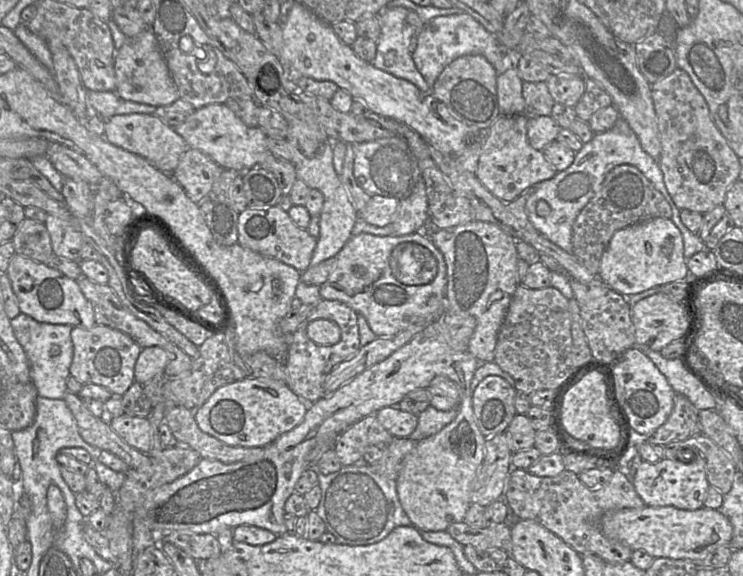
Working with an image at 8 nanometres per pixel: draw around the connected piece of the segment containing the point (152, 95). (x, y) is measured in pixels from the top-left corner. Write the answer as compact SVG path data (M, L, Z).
M150 28L133 38L128 38L124 45L117 50L114 71L115 92L124 100L158 107L172 104L180 98L158 41Z

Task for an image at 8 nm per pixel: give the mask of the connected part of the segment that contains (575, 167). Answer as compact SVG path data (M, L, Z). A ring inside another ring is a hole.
M619 117L611 129L595 133L589 142L583 144L582 148L575 153L575 159L567 169L533 186L533 192L527 198L525 205L529 221L548 240L564 251L572 253L572 227L576 217L598 192L606 174L616 166L623 164L638 168L668 203L674 203L664 183L663 172L658 160L643 150L636 134L626 121ZM539 201L545 201L549 205L550 213L547 216L538 215Z

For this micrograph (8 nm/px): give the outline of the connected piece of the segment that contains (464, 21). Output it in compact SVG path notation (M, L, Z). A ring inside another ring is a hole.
M457 14L450 16L435 17L424 24L417 37L417 47L412 52L413 61L423 76L427 85L432 89L438 76L455 59L464 56L479 54L495 67L498 74L514 67L520 56L515 52L508 52L497 41L497 38L488 32L479 22L469 14Z

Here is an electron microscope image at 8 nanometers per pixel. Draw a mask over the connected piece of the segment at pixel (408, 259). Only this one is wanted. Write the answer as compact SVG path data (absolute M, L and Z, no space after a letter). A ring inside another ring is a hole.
M423 232L403 236L361 233L352 236L337 254L333 271L320 286L320 297L346 304L367 320L377 337L390 337L413 324L431 322L441 314L445 306L446 276L443 254Z

